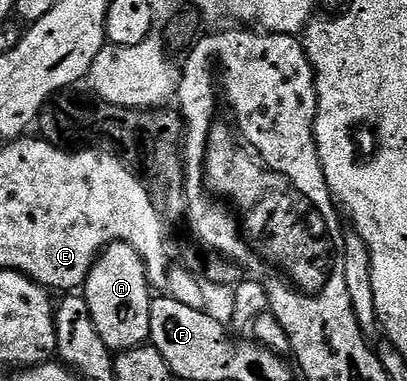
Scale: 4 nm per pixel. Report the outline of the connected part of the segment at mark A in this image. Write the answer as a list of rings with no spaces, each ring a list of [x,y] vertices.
[[[111,242],[93,264],[81,287],[93,324],[108,350],[122,352],[144,345],[151,337],[153,287],[147,281],[143,257],[127,242]]]

